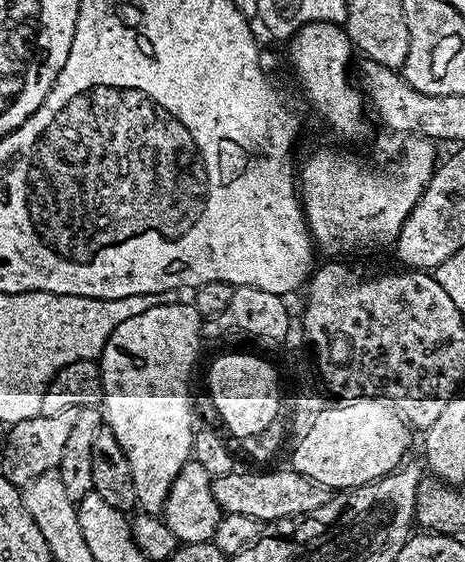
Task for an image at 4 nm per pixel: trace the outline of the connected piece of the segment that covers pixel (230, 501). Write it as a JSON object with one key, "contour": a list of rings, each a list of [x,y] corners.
{"contour":[[[235,469],[231,473],[214,478],[215,501],[221,506],[224,514],[239,513],[243,517],[260,519],[262,524],[269,525],[272,519],[289,519],[292,515],[320,512],[322,507],[328,505],[331,498],[330,488],[319,485],[319,481],[311,481],[311,477],[303,477],[295,470],[253,470],[257,471]]]}

